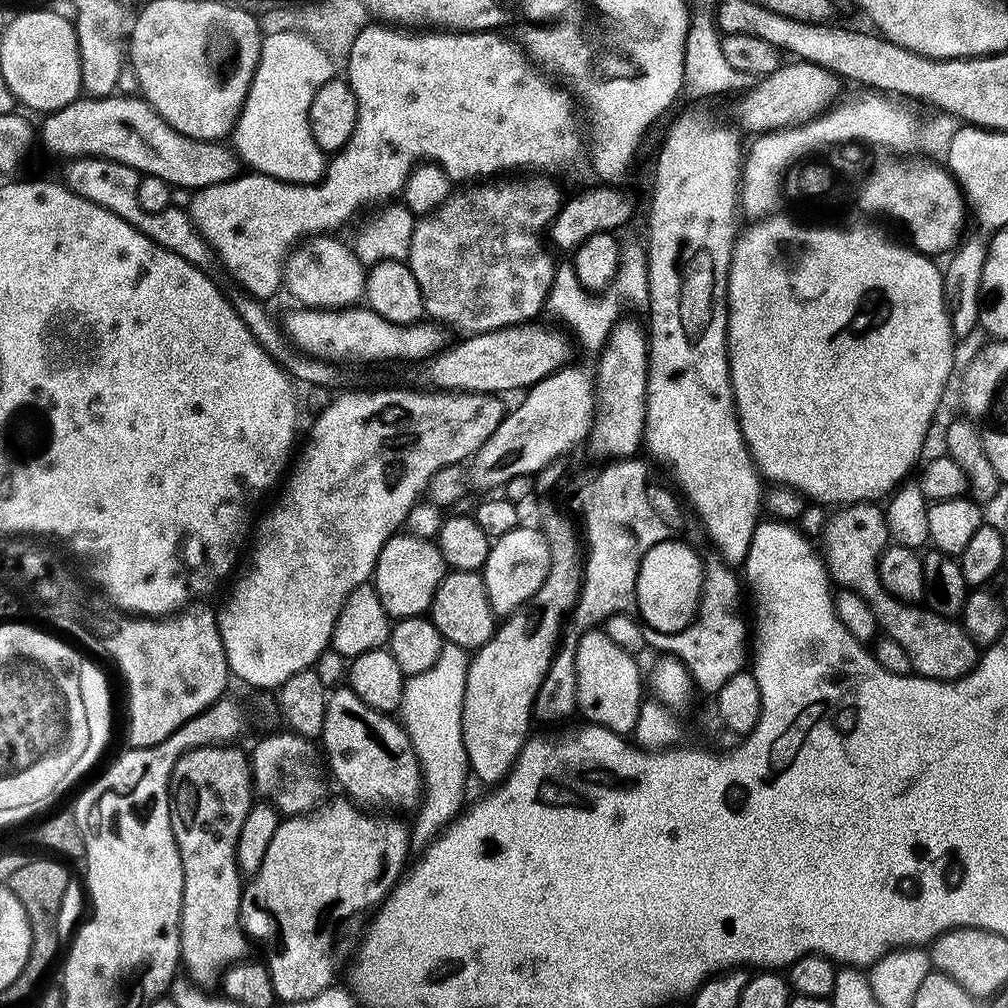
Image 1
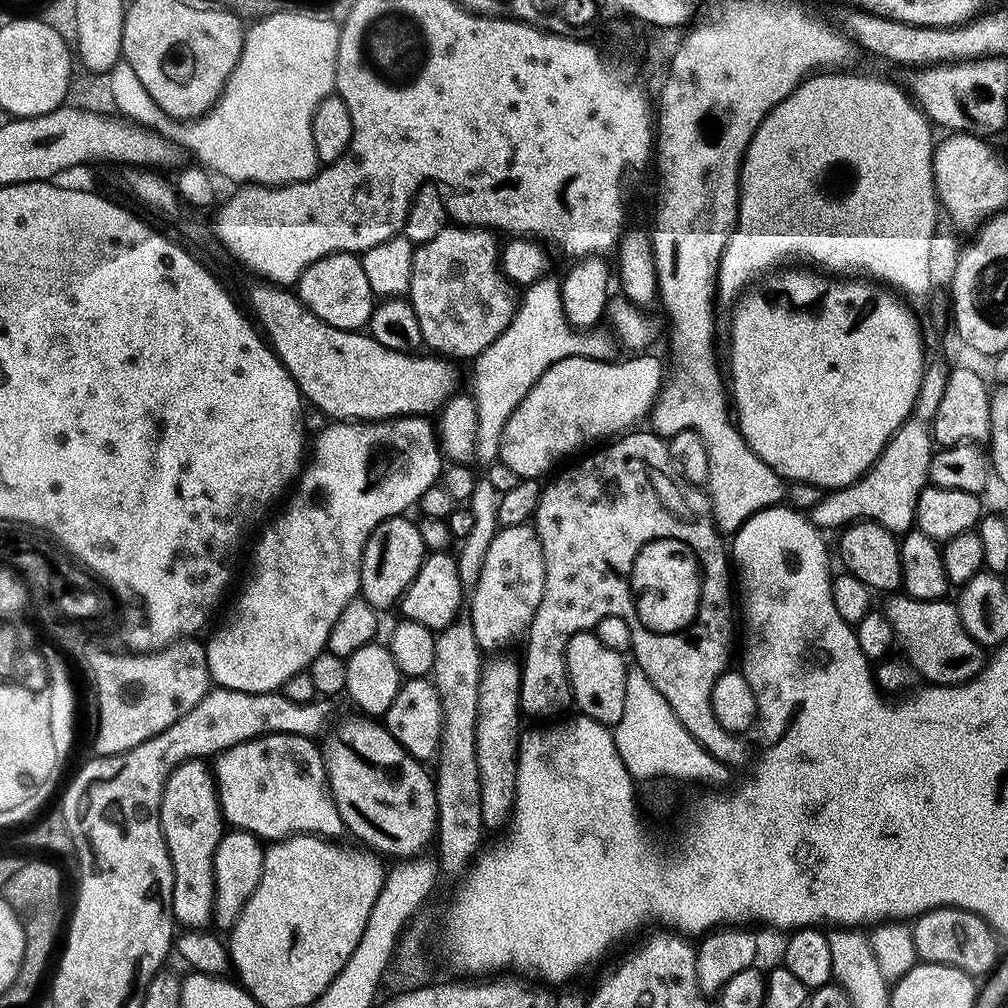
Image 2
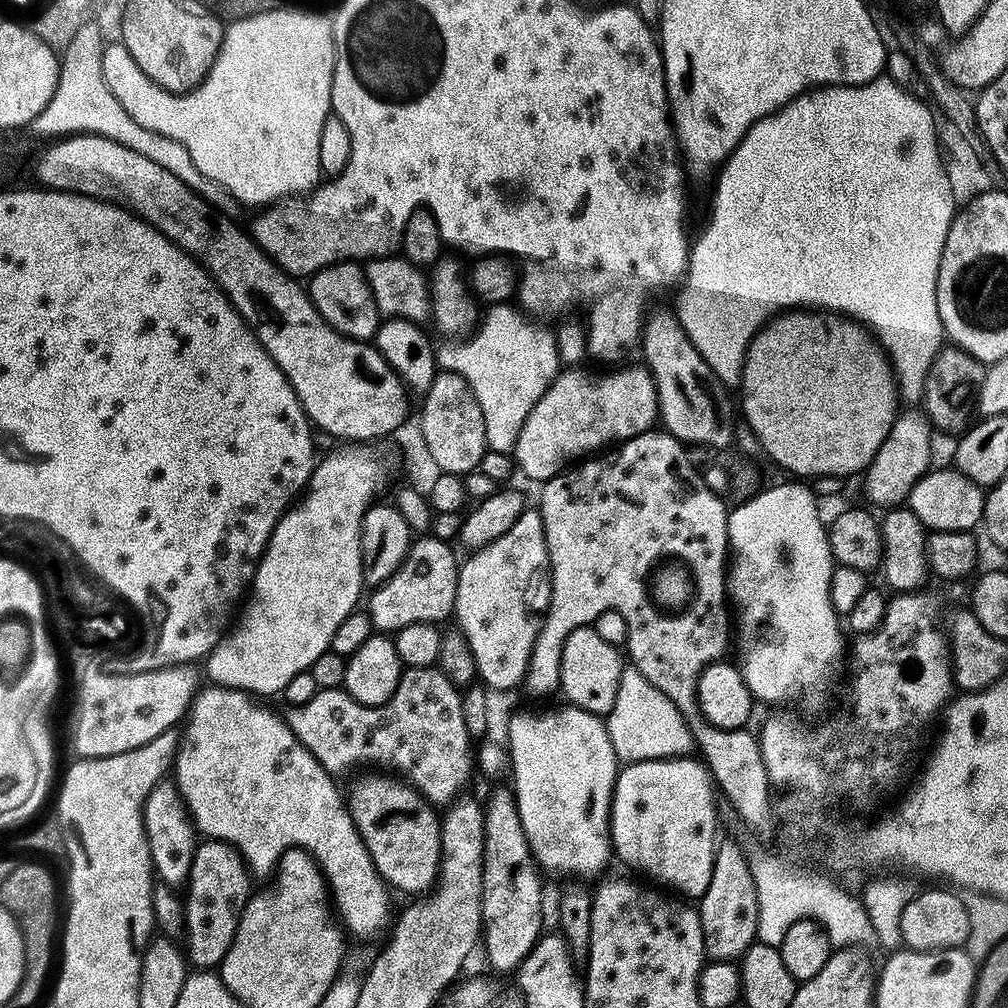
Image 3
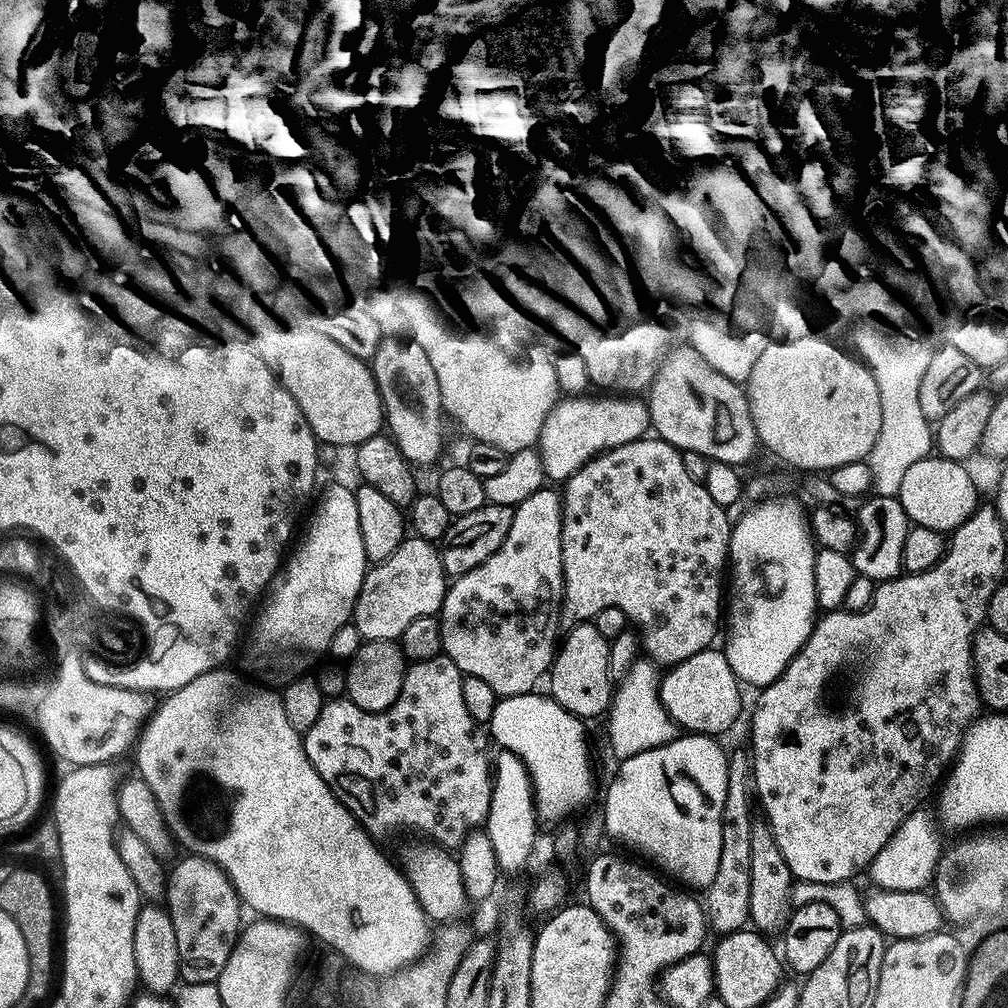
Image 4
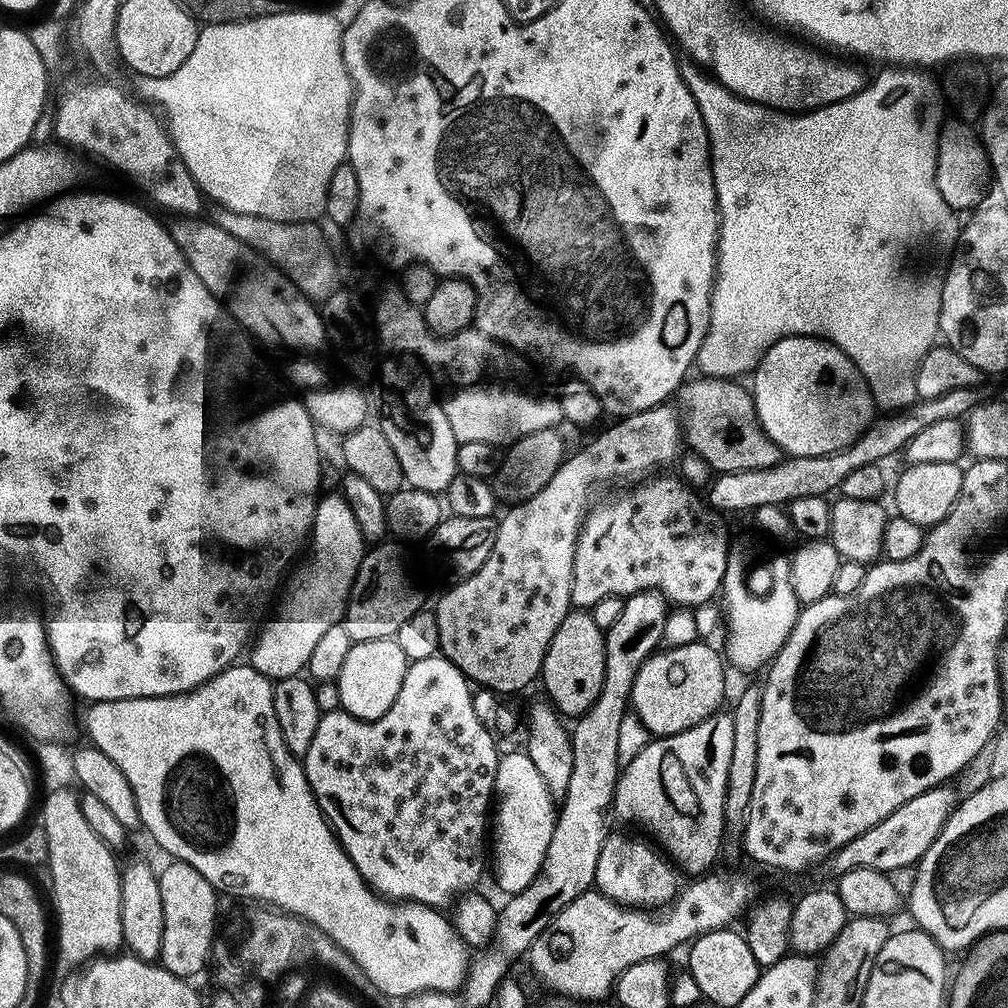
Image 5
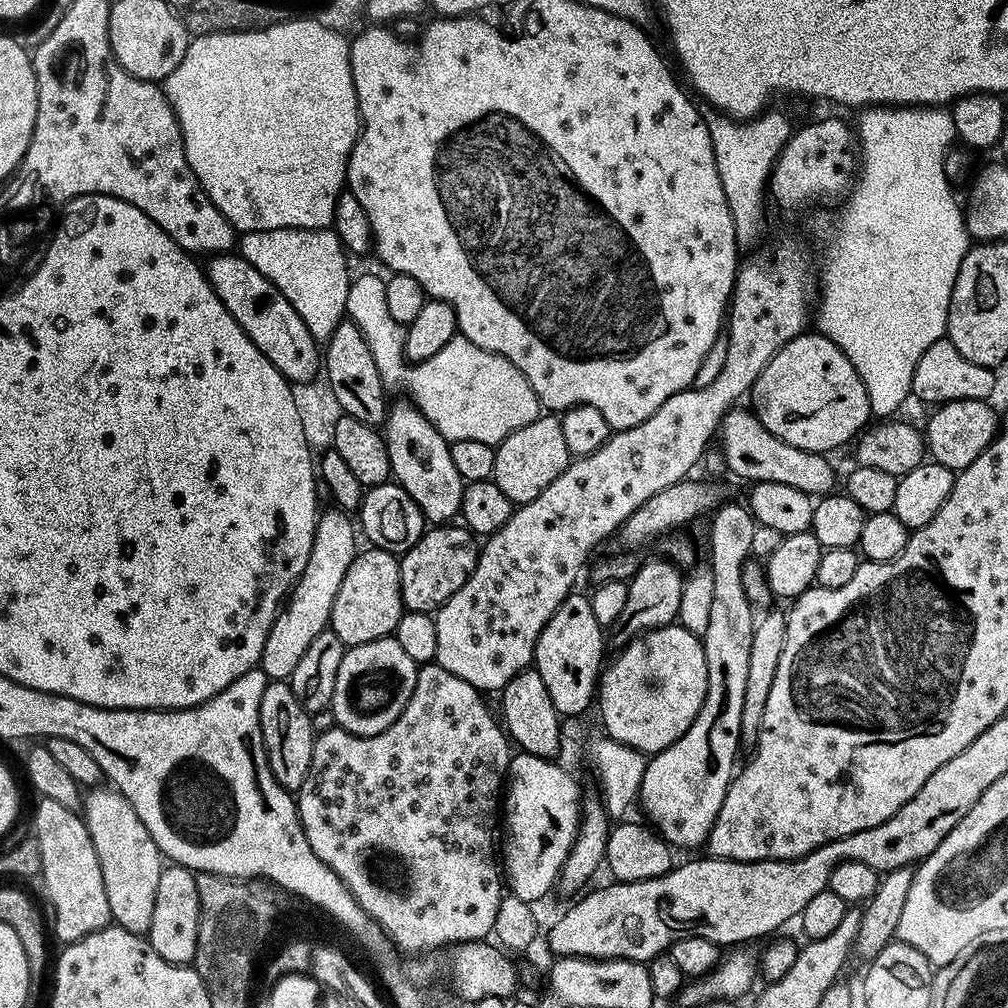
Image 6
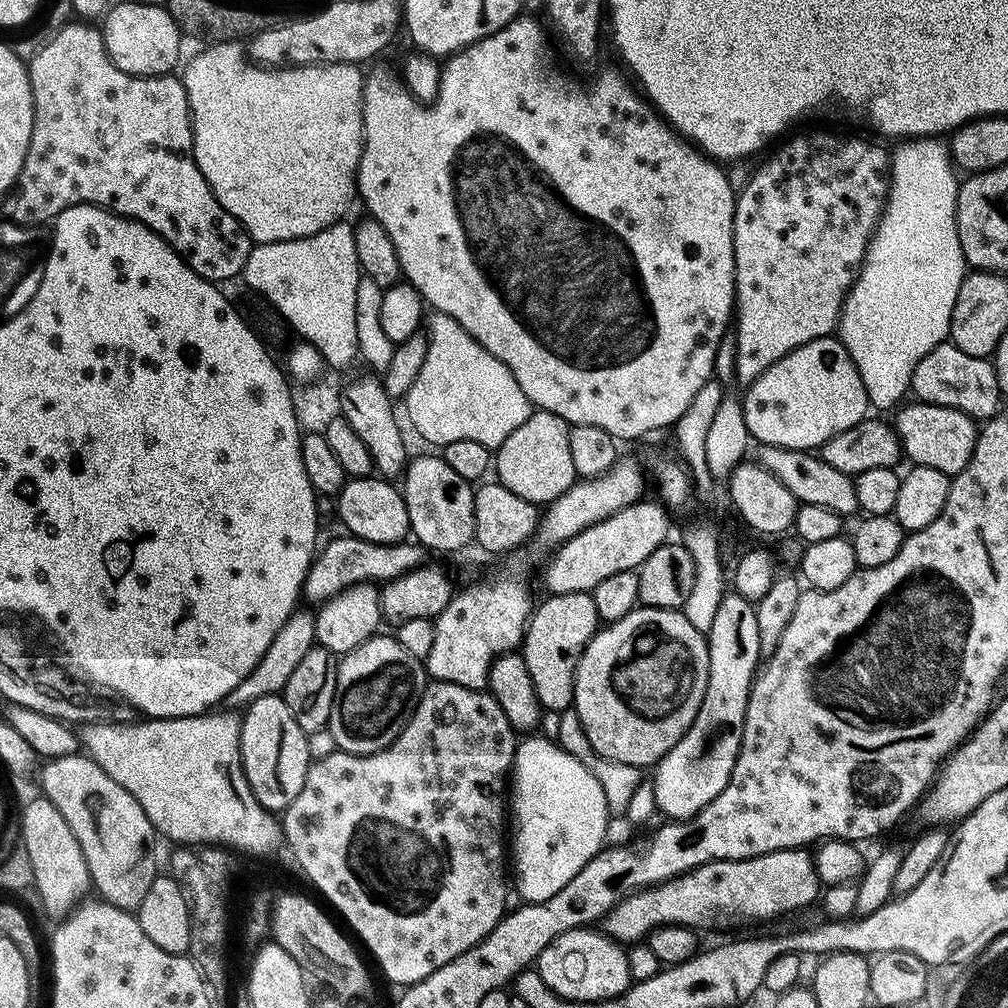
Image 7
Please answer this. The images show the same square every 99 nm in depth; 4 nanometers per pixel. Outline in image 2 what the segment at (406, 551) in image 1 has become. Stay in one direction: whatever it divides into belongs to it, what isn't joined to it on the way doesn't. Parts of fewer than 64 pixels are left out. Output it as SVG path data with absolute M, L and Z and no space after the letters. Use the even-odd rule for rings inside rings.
M407 515L395 516L373 530L360 563L360 592L369 606L377 610L395 609L400 597L411 586L426 559L419 523Z

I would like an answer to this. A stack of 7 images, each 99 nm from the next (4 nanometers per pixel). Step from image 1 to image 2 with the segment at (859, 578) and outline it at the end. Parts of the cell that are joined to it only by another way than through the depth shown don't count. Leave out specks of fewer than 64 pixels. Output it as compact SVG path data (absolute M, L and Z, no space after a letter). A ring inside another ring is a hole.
M892 594L882 604L890 626L894 626L897 641L908 651L913 669L925 676L929 685L965 684L983 670L986 648L966 632L957 605L951 599L915 600L907 594Z

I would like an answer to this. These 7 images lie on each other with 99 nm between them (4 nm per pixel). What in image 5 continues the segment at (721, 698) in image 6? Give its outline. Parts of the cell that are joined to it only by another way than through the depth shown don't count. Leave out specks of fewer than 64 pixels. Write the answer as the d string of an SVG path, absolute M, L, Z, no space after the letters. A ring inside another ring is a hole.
M721 710L715 716L707 716L705 720L698 722L690 730L678 733L677 736L649 739L634 760L623 765L620 781L616 784L615 815L617 817L620 815L622 819L645 828L649 832L647 835L670 857L671 863L681 873L689 872L687 875L692 878L711 869L708 867L720 856L720 843L725 843L726 840L724 795L732 747L734 747L732 713Z

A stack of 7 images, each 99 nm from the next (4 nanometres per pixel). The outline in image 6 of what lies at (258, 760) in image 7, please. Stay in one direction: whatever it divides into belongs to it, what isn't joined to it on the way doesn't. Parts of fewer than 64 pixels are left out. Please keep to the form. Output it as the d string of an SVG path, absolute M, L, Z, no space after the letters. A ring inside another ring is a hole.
M269 680L262 694L260 725L264 735L264 745L268 751L268 765L276 775L276 781L283 788L299 790L310 770L312 757L312 717L300 705L288 680Z

